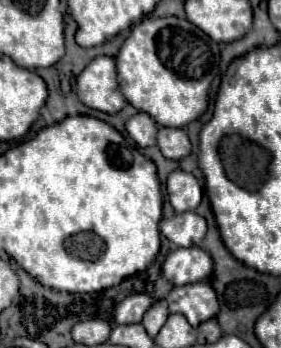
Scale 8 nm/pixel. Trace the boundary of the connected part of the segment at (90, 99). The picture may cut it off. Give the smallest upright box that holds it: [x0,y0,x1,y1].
[76,56,126,114]

